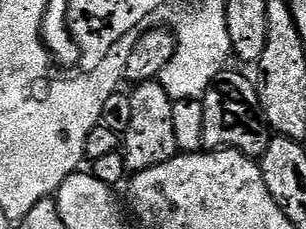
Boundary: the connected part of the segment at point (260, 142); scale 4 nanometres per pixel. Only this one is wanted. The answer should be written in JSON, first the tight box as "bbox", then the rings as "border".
{"bbox":[203,71,274,159],"border":[[[226,71],[203,97],[205,102],[205,145],[210,150],[238,149],[248,157],[260,159],[274,139],[261,101],[261,91],[256,80],[241,73]]]}

